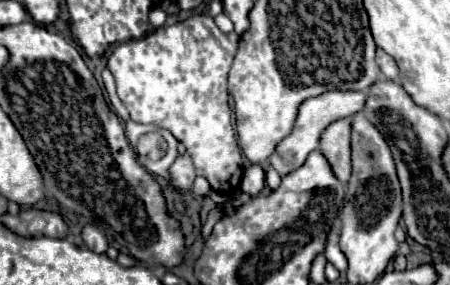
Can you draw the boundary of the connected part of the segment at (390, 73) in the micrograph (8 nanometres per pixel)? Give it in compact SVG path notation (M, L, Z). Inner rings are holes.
M382 49L376 51L376 63L378 63L378 67L380 67L380 71L384 73L386 79L398 81L398 65L386 51L382 51Z

